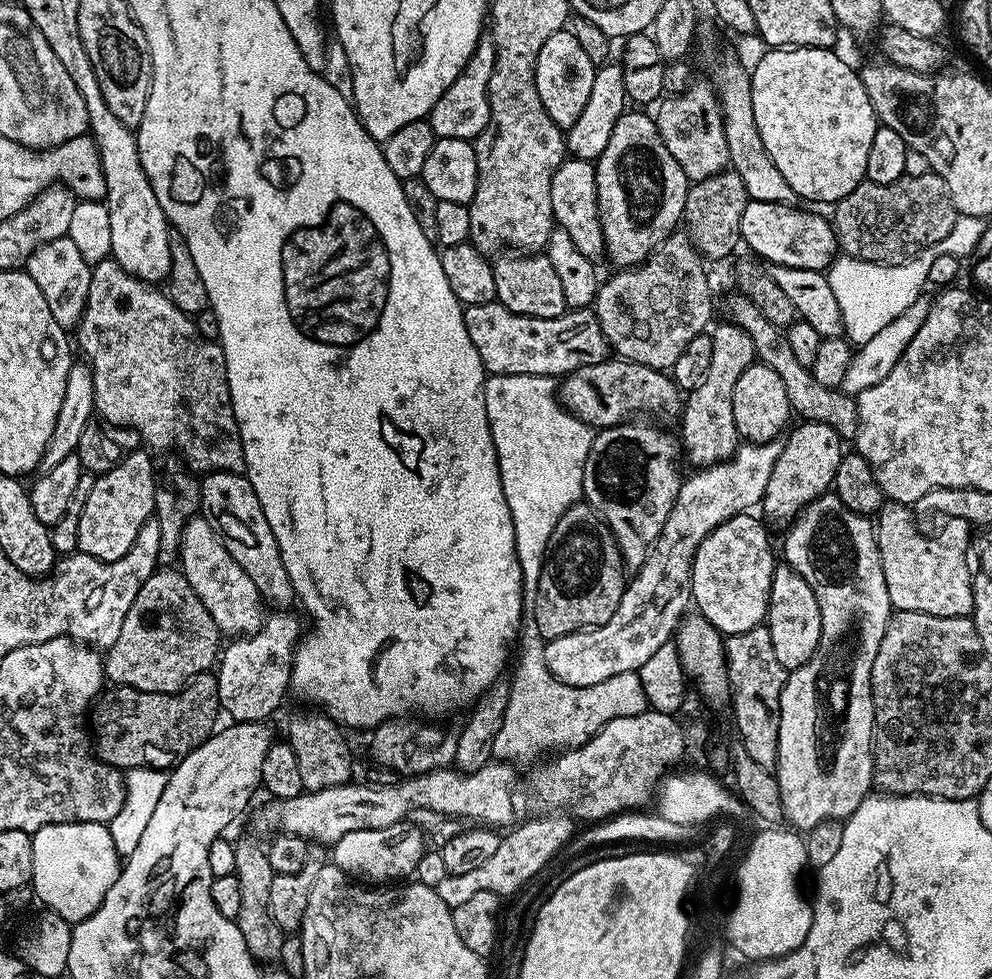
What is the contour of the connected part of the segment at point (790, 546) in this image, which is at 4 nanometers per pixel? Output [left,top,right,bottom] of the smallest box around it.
[774,490,894,830]

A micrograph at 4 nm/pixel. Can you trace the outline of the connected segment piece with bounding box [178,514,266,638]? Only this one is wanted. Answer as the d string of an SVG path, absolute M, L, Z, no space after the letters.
M199 514L193 516L190 522L186 522L186 530L182 530L178 568L183 572L186 582L190 582L190 586L196 591L206 610L210 610L210 618L214 618L218 630L225 637L236 638L241 634L254 633L264 623L266 608L261 601L260 591L256 589L254 582L250 582L250 574L246 574L246 570L242 570L242 566L238 566L234 558L230 558L230 550L222 546L214 526L210 526L210 522L206 522Z

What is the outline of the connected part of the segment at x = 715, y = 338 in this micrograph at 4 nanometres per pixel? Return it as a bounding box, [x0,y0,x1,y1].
[678,322,756,466]

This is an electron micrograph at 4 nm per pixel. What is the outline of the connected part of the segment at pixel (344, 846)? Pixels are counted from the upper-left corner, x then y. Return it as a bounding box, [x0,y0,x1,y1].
[330,822,425,886]

